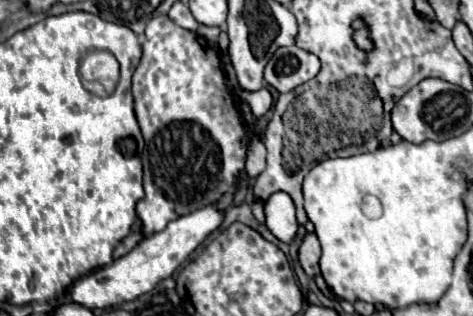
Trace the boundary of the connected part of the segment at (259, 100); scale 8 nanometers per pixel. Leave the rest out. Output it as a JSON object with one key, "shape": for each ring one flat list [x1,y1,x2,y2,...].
{"shape":[[262,87,260,91,244,91,244,89,236,89,236,95,252,109,252,113,256,117,262,117,268,113,270,105,272,105,272,95,266,87]]}

